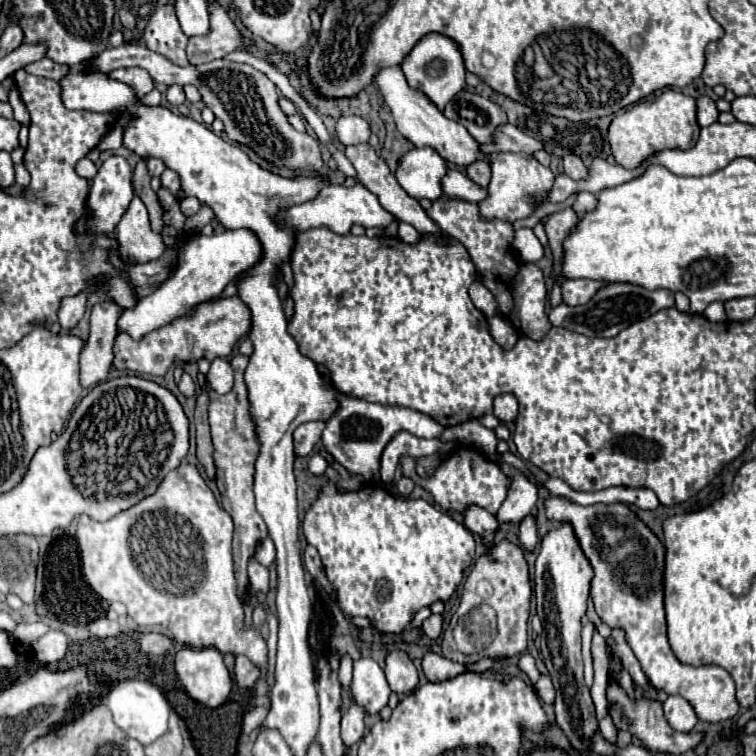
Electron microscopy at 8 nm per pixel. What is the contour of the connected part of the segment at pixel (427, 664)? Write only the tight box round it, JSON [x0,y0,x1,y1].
[422,652,466,682]

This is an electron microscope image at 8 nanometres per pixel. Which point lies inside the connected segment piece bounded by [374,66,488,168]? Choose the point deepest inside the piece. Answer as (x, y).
(418, 119)

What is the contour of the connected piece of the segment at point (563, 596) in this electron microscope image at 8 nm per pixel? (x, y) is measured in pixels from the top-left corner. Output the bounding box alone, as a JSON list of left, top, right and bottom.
[534,522,598,754]

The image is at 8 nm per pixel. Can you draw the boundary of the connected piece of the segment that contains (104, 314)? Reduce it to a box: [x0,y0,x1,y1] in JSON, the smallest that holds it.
[80,300,122,388]

